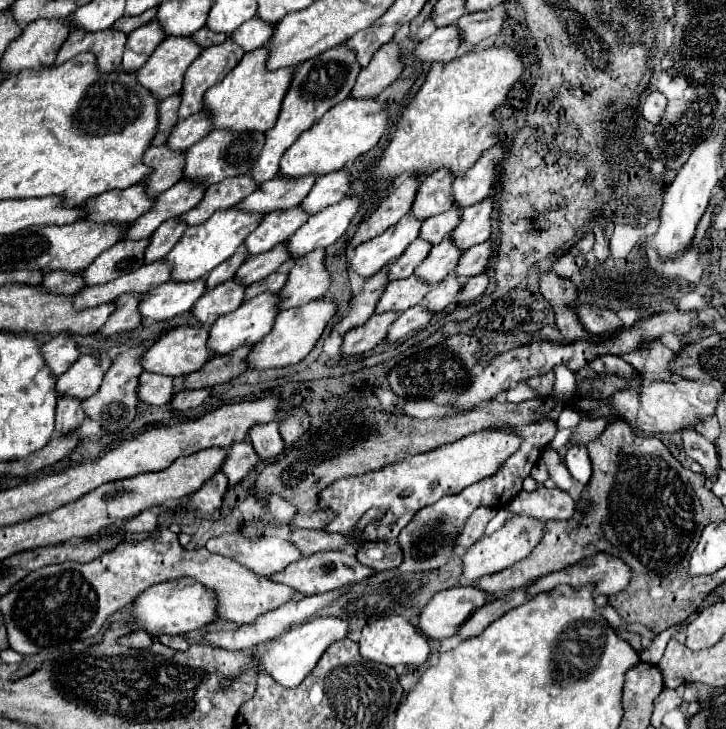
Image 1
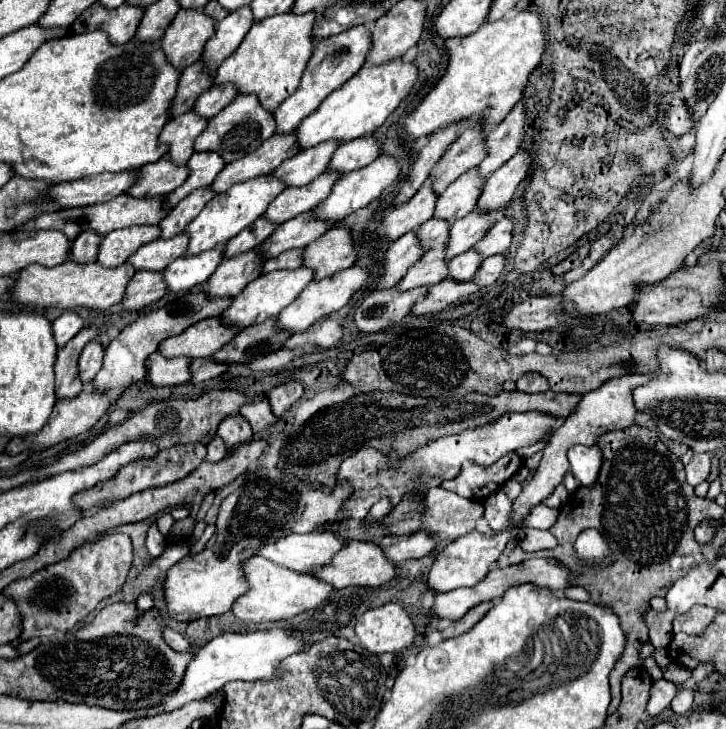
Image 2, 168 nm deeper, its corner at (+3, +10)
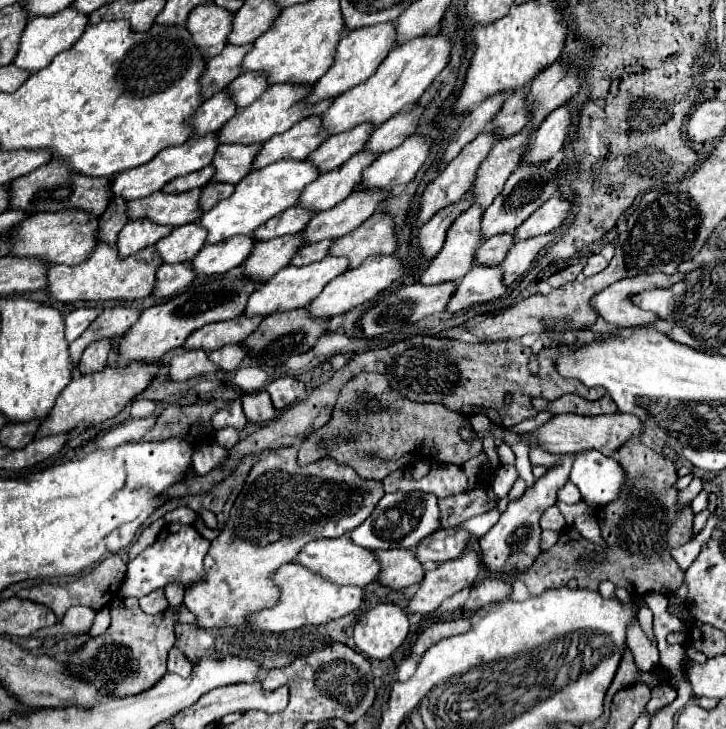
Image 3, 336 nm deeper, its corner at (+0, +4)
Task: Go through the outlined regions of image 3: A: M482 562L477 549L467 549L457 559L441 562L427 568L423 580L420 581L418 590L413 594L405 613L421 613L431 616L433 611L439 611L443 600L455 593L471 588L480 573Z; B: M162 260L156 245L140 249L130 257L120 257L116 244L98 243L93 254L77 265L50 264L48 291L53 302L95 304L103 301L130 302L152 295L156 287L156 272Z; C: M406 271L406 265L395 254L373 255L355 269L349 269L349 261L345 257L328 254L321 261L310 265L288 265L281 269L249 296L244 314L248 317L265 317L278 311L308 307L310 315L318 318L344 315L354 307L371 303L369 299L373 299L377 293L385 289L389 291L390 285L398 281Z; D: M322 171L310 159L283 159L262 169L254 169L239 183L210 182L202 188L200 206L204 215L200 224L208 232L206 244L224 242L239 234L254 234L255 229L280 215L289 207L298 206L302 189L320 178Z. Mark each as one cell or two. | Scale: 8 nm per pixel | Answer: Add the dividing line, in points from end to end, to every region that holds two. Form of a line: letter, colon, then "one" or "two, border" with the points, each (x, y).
A: one
B: one
C: two, border (348, 270), (335, 276), (308, 306)
D: two, border (236, 184), (228, 197), (219, 200), (204, 212)

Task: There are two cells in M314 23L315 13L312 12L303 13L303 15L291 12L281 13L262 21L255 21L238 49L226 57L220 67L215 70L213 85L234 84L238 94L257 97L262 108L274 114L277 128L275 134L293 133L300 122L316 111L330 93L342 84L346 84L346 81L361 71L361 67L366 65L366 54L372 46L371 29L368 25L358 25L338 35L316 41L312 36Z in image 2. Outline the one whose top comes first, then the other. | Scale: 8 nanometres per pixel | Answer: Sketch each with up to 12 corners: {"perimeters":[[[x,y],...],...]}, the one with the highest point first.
{"perimeters":[[[315,13],[255,21],[215,70],[275,111],[312,55]],[[365,24],[317,40],[296,91],[273,111],[289,135],[361,71]]]}

